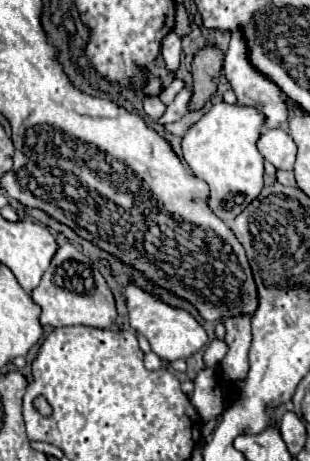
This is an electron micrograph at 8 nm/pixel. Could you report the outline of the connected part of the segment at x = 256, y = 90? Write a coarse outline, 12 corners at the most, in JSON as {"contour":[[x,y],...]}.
{"contour":[[242,28],[232,32],[224,76],[238,104],[268,128],[288,118],[282,90],[252,66]]}

